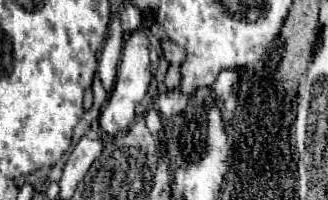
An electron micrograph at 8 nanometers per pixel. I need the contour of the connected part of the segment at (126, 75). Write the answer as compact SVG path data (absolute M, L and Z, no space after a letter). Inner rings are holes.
M134 31L130 35L130 39L124 43L114 91L110 93L106 105L102 107L102 113L100 113L100 127L104 133L118 135L130 127L130 123L134 121L134 109L144 99L150 79L152 79L152 75L150 75L150 57L148 57L148 37L140 31Z

